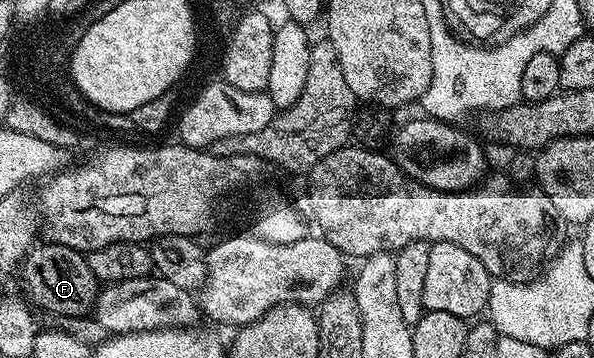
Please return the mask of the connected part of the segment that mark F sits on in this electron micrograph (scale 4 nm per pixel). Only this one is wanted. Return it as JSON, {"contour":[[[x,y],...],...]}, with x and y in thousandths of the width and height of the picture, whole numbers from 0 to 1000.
{"contour":[[[94,676],[71,684],[61,684],[37,735],[39,799],[45,807],[47,827],[69,863],[81,866],[86,877],[101,877],[106,894],[152,880],[158,869],[160,838],[167,830],[170,791],[157,771],[145,718],[136,715],[135,701]]]}

